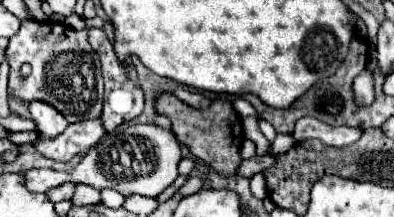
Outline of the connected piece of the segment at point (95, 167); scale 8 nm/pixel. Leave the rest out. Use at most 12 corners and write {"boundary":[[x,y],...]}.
{"boundary":[[133,124],[131,166],[105,158],[105,142],[71,172],[29,170],[25,186],[113,188],[157,198],[179,176],[181,146],[155,124]]}

